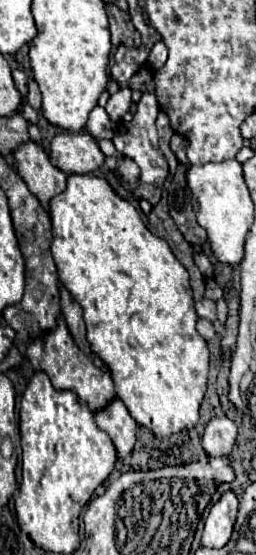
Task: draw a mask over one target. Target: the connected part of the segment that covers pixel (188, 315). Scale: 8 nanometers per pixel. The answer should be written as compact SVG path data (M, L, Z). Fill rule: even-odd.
M69 175L67 189L59 197L53 197L49 207L51 207L51 223L53 223L51 253L53 253L53 259L55 259L57 271L59 271L59 279L69 289L69 293L73 295L73 299L83 307L83 319L85 319L85 325L87 325L87 341L91 345L91 351L109 369L109 373L113 377L113 383L115 383L117 397L125 403L125 407L129 409L129 413L137 421L137 425L149 429L159 439L195 427L199 423L199 409L201 409L201 401L203 401L205 391L207 391L209 349L207 349L207 341L195 329L199 317L197 317L197 311L195 311L195 301L193 301L193 291L191 291L191 285L189 285L189 273L187 273L187 269L183 269L183 265L171 253L169 245L163 239L155 237L145 227L145 223L141 221L137 209L131 203L127 203L125 199L121 199L119 195L113 193L111 185L105 179L89 177L89 175Z

